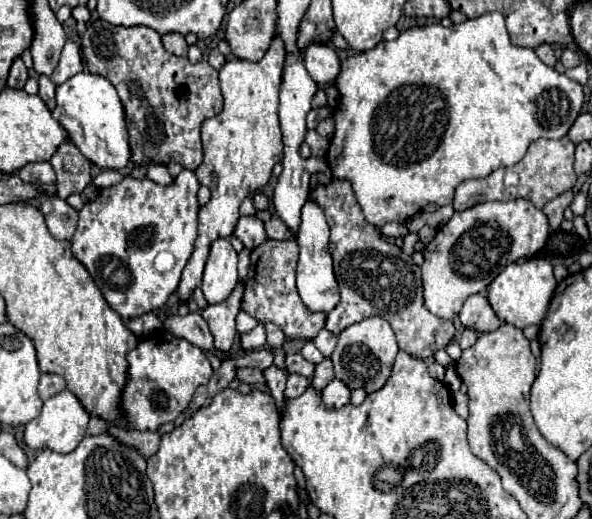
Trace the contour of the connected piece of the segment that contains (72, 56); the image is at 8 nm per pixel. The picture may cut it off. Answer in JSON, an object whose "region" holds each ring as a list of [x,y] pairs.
{"region":[[[67,40],[67,44],[63,46],[59,64],[57,64],[55,72],[51,74],[51,82],[53,82],[55,86],[59,86],[59,84],[63,84],[65,80],[69,80],[71,76],[75,76],[75,74],[79,74],[79,72],[83,72],[80,46],[72,40]]]}

